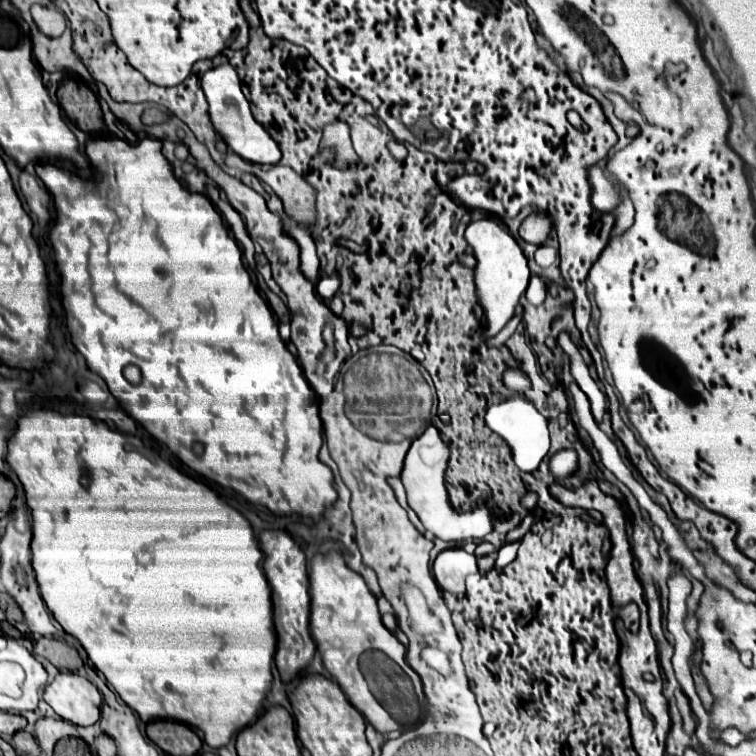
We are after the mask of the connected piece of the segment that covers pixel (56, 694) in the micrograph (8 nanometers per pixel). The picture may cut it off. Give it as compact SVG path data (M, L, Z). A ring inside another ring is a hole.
M59 673L45 687L43 699L61 719L69 723L89 727L99 721L99 707L103 697L93 683L75 673Z

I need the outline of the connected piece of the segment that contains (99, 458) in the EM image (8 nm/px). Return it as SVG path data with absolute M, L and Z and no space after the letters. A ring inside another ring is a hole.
M33 411L17 421L17 431L9 439L9 465L23 483L27 505L33 517L33 569L41 595L53 613L55 621L73 635L87 651L89 661L101 671L107 683L117 691L117 695L141 717L141 721L169 719L201 729L209 747L225 747L231 737L249 727L261 715L263 699L271 691L271 663L275 655L277 635L273 627L273 607L271 607L271 587L263 573L263 551L253 533L253 527L237 509L227 505L213 489L183 475L173 465L163 461L155 451L147 449L141 439L133 435L123 435L109 429L105 423L97 423L83 415L61 415L57 411ZM81 477L89 477L89 485L81 485Z

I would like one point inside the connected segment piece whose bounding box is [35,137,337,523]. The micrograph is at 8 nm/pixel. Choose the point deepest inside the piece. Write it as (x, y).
(150, 277)

